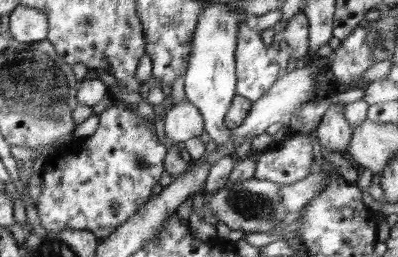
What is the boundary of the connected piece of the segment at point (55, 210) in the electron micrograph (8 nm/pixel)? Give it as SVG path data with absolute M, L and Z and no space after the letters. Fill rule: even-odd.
M118 100L98 117L99 124L94 134L74 140L68 149L63 149L63 153L53 154L45 160L39 174L42 190L36 209L40 225L47 231L88 230L99 240L109 237L114 229L129 221L150 201L152 187L161 181L158 177L165 173L165 158L168 154L166 145L158 140L156 130L148 125L145 118L128 109L124 101Z

